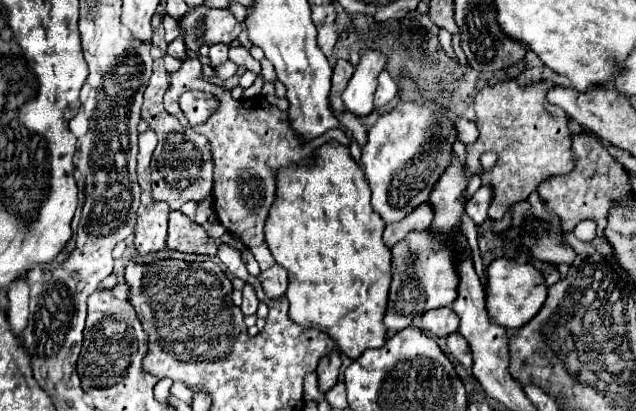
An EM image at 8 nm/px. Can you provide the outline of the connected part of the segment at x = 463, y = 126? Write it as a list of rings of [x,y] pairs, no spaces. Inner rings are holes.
[[[455,117],[453,119],[455,123],[455,129],[457,129],[457,137],[463,139],[465,143],[473,143],[477,139],[477,127],[473,121],[467,121],[467,119],[461,119],[461,117]]]

